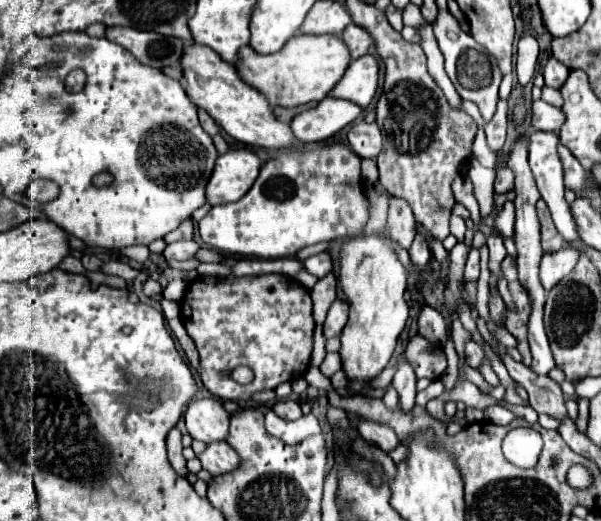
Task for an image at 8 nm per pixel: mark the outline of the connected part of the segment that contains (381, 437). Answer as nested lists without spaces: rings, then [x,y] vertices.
[[[362,419],[362,421],[358,423],[358,431],[360,431],[362,439],[366,439],[366,441],[368,441],[370,445],[374,445],[374,447],[380,447],[380,449],[386,451],[386,453],[394,451],[394,449],[400,445],[400,441],[398,441],[394,429],[390,429],[390,427],[386,427],[386,425],[380,425],[380,423]]]

